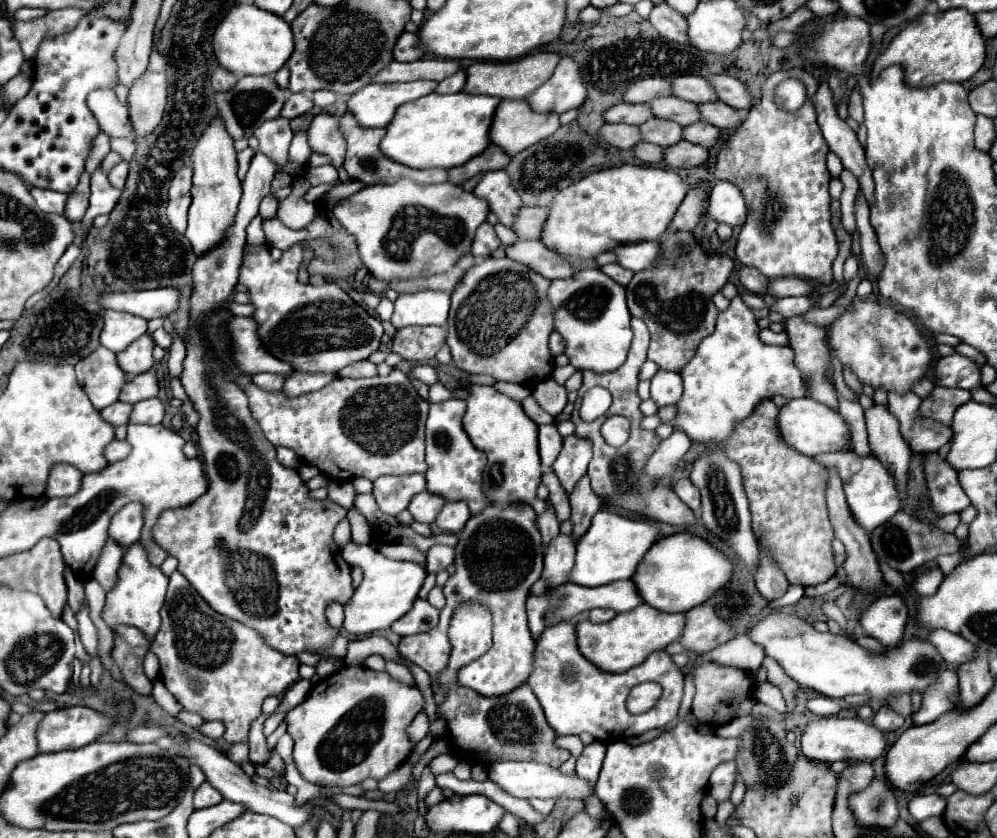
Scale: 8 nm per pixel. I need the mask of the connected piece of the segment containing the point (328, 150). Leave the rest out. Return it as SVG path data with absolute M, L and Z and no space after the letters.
M320 112L314 116L310 128L308 128L308 142L318 154L328 154L332 158L332 164L338 168L344 162L346 154L346 140L340 132L338 116Z

